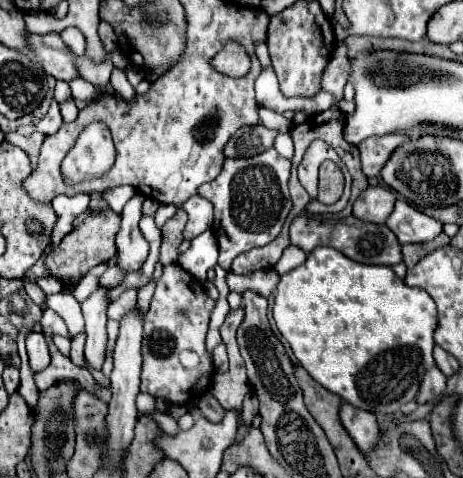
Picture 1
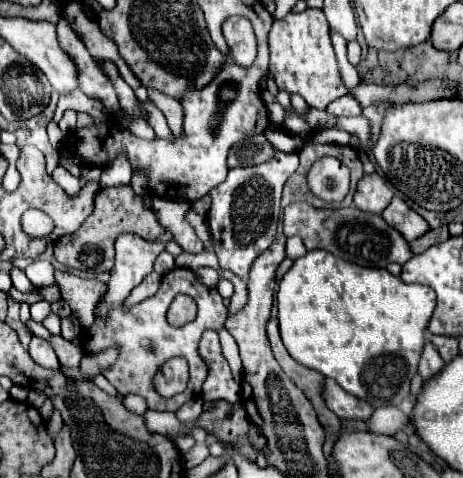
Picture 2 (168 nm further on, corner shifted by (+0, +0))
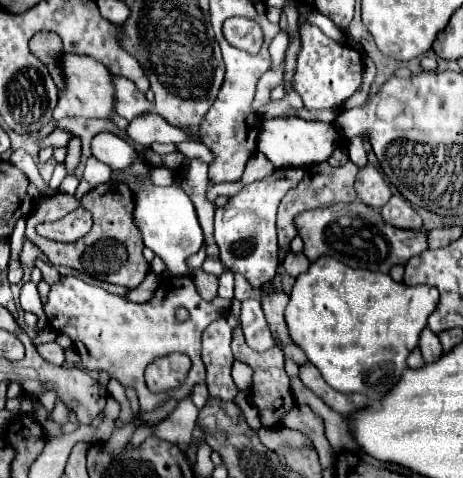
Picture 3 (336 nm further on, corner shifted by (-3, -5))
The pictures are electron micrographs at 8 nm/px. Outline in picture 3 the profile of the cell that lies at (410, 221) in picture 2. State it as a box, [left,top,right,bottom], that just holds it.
[382,195,422,229]

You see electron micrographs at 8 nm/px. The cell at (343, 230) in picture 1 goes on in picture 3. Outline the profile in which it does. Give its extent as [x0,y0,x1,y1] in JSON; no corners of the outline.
[296,201,426,273]

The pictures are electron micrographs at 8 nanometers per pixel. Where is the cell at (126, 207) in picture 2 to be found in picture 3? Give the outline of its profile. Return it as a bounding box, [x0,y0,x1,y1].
[24,181,150,289]

